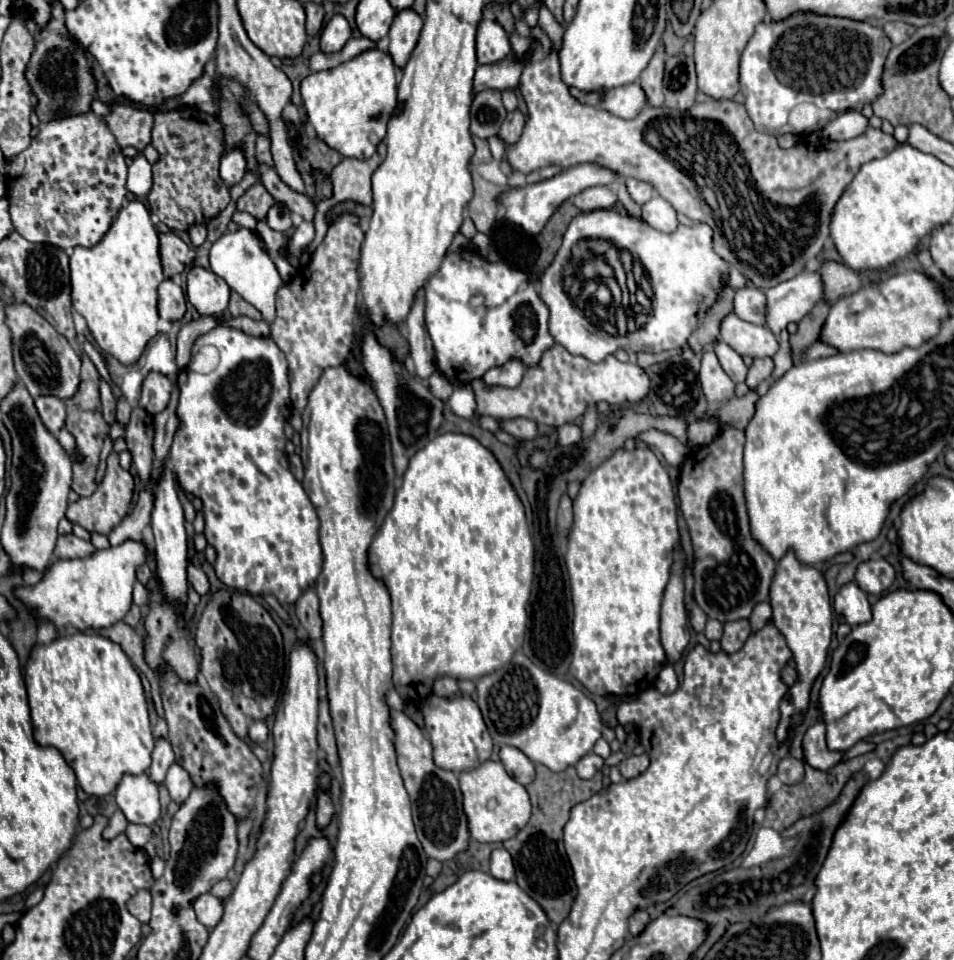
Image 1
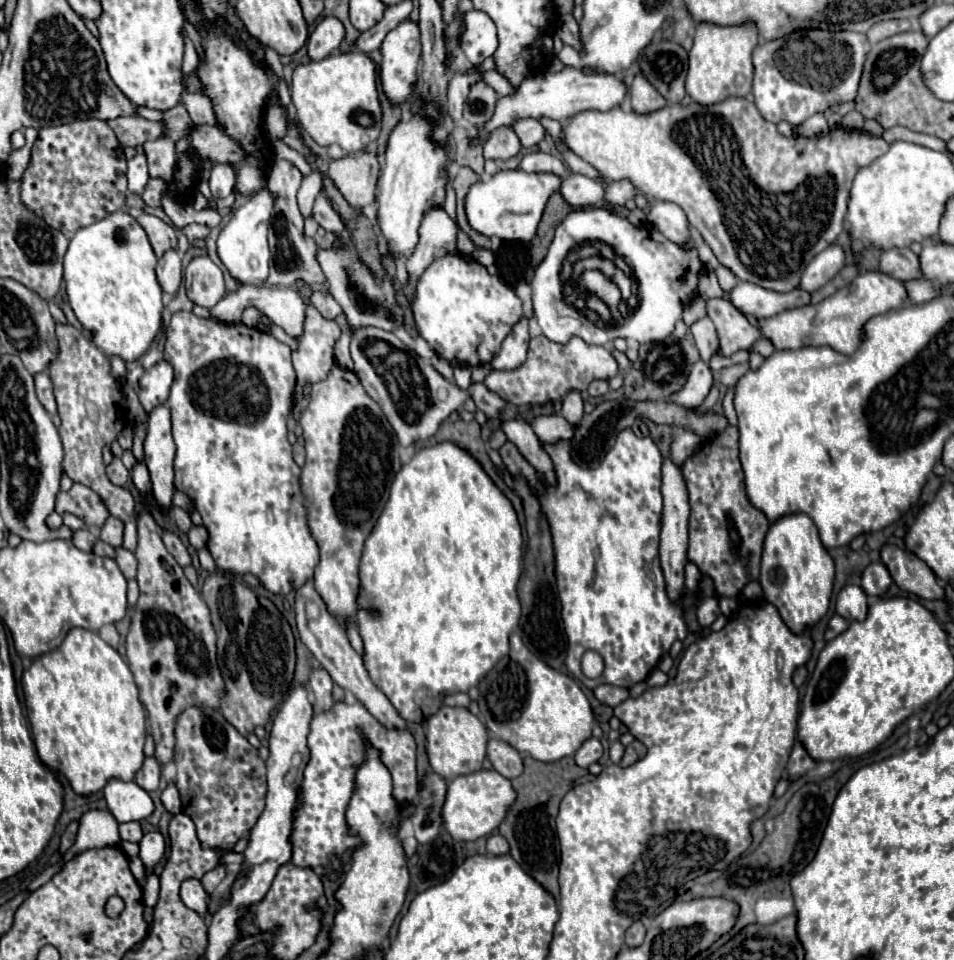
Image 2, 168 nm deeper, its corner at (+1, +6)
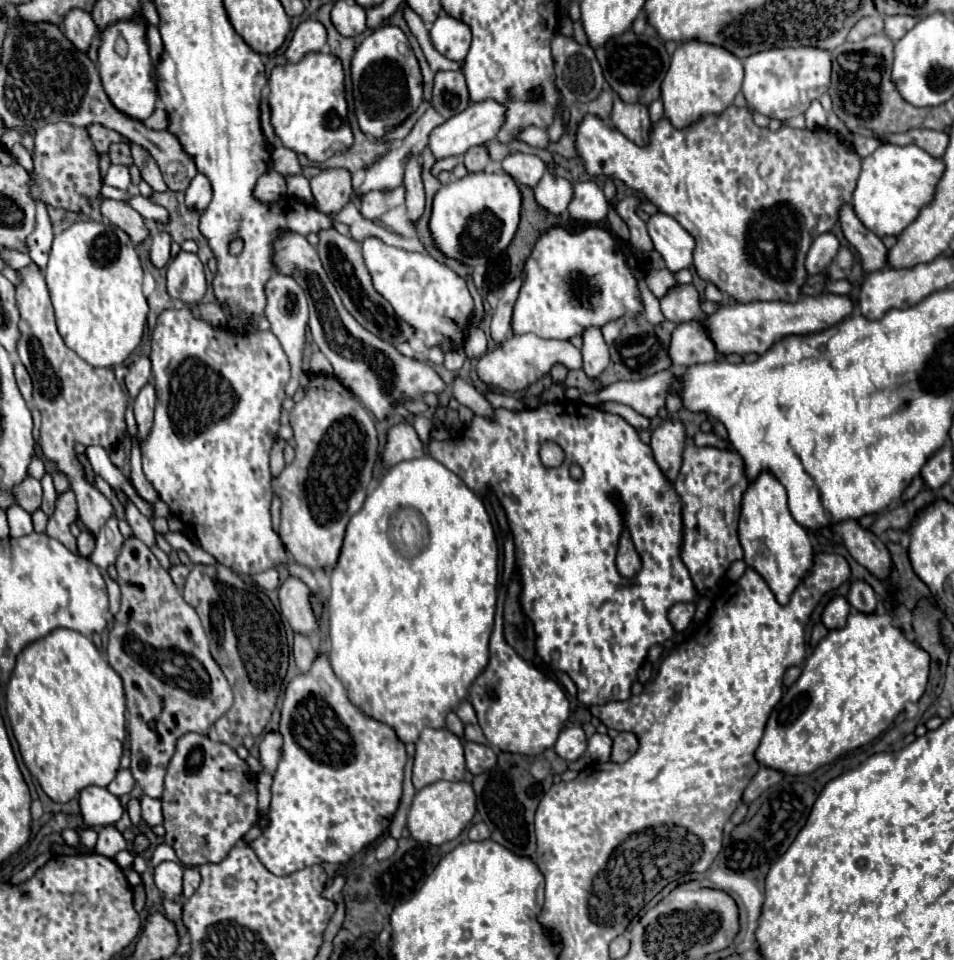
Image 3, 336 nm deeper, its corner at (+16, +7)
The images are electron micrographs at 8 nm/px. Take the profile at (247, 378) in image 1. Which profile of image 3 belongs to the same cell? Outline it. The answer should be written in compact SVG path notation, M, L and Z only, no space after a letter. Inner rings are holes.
M166 309L160 317L158 323L152 331L152 353L150 353L150 361L152 361L152 371L154 371L154 383L156 383L156 411L154 411L154 423L150 433L142 439L140 443L140 451L142 451L142 469L146 479L152 483L152 487L158 491L160 499L168 505L170 513L180 519L188 529L194 531L194 535L200 541L200 547L210 553L218 563L230 567L232 571L240 573L240 575L258 575L266 569L278 567L288 563L286 557L286 549L278 537L278 533L272 529L272 515L270 515L270 505L272 505L272 487L270 487L270 465L268 465L268 455L272 449L272 443L276 439L278 427L280 427L280 411L282 411L282 403L286 399L286 383L290 381L290 363L288 357L278 341L278 337L272 331L258 331L258 333L230 333L226 329L214 329L208 323L194 319L190 309ZM216 353L222 355L220 359L214 359L212 355Z

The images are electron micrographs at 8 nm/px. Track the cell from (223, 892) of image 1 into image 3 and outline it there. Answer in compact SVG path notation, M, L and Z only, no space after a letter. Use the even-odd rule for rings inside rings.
M186 869L184 871L184 885L182 885L182 897L184 899L190 899L196 889L200 887L200 873L198 869Z

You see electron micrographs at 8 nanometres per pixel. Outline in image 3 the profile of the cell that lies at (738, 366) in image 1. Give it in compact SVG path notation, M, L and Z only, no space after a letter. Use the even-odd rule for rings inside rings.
M678 283L672 287L662 299L660 299L660 309L666 319L672 319L674 323L686 323L692 321L696 315L700 315L700 301L698 301L698 291L694 285L684 285Z

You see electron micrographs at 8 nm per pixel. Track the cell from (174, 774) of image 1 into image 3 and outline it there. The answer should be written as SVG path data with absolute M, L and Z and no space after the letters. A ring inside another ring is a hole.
M142 797L142 819L146 821L148 827L162 823L162 805L158 799Z

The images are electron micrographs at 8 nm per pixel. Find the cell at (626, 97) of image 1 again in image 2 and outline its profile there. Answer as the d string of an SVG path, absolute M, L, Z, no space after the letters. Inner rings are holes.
M565 66L561 72L555 72L555 74L543 72L543 74L537 74L535 78L529 76L521 82L515 96L499 98L495 116L483 126L483 130L479 130L479 140L483 140L491 130L495 130L499 126L511 126L517 118L547 116L547 118L555 118L555 120L565 120L583 110L607 112L615 106L623 106L625 98L627 98L625 82L611 74L585 74L583 70Z

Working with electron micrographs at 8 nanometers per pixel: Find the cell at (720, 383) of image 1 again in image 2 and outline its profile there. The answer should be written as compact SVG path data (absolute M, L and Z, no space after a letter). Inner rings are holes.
M699 360L693 364L687 384L683 386L683 392L677 392L675 396L671 396L671 400L685 408L701 406L707 394L711 392L711 386L713 386L713 372L703 360Z

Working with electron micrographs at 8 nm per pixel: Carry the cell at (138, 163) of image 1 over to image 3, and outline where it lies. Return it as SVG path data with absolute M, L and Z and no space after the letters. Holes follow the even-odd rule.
M110 165L104 183L110 187L118 187L118 189L128 189L130 187L130 171L124 165Z

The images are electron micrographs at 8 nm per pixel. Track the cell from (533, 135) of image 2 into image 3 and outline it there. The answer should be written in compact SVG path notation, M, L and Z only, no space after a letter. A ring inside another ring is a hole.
M528 127L524 129L518 139L526 141L528 145L532 147L538 147L538 149L546 149L548 147L548 133L544 129L538 129L538 127Z

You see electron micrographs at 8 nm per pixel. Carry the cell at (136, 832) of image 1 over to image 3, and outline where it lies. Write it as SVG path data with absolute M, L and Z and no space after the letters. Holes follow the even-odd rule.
M112 825L108 827L102 827L100 833L98 833L98 843L96 843L96 853L100 855L106 855L110 859L116 857L118 851L126 849L126 841L122 837L120 831L116 831Z

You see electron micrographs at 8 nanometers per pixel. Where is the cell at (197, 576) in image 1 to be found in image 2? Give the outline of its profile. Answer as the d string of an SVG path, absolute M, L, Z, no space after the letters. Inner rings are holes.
M163 532L163 542L165 542L165 546L167 546L167 550L171 552L171 556L177 560L177 564L179 566L189 566L191 564L191 556L189 556L189 552L187 552L187 548L185 548L185 544L181 542L181 538L177 536L177 534L173 534L173 532Z

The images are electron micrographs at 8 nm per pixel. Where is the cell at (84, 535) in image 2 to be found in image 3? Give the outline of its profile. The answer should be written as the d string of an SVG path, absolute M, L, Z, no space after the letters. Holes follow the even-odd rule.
M72 487L56 497L54 513L48 519L46 535L60 541L66 549L76 553L76 537L70 533L70 525L78 519L78 505Z

